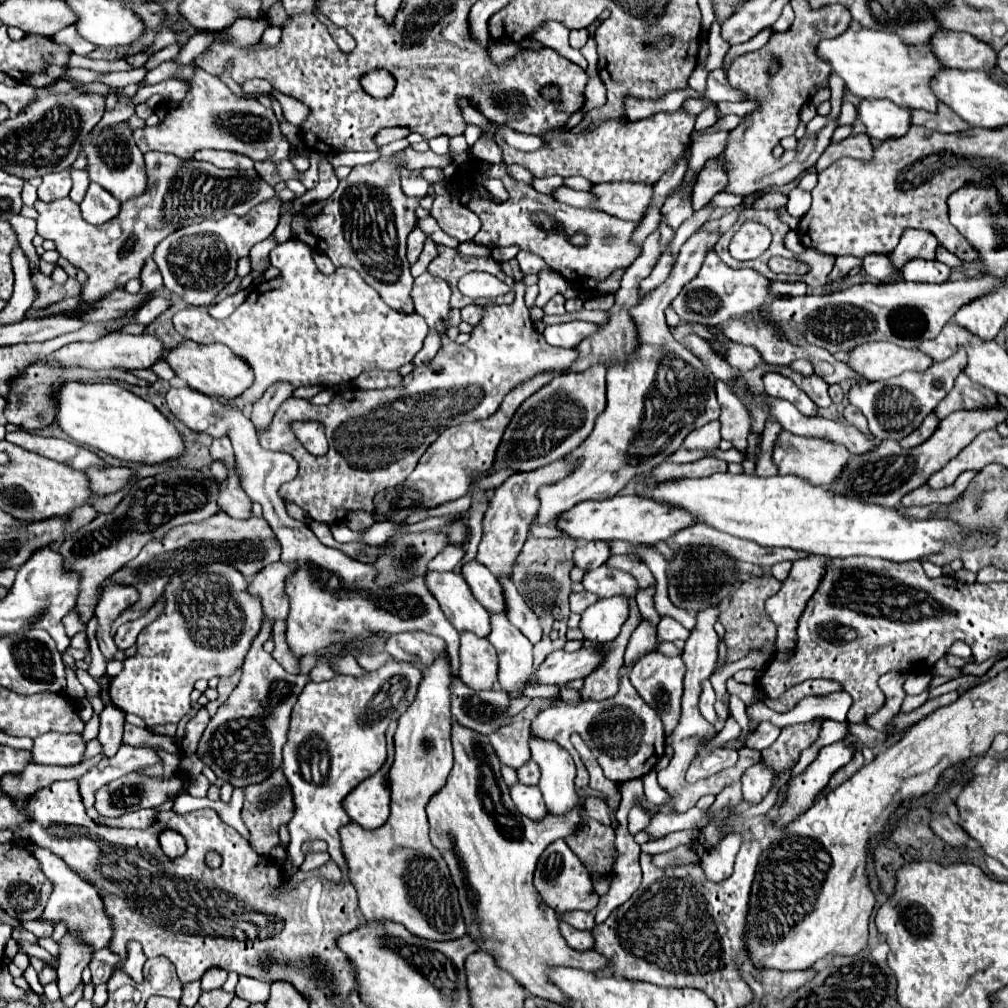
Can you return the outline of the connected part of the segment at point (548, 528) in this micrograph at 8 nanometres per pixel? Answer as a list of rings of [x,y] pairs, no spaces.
[[[533,525],[531,533],[535,533],[535,537],[561,537],[563,531],[557,529],[557,525]]]

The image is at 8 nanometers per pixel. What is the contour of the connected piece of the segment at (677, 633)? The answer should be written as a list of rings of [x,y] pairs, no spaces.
[[[663,617],[661,623],[659,623],[659,627],[657,627],[657,643],[655,643],[653,649],[657,649],[661,643],[673,641],[673,639],[683,639],[685,641],[689,635],[691,633],[679,621],[675,621],[671,617]]]

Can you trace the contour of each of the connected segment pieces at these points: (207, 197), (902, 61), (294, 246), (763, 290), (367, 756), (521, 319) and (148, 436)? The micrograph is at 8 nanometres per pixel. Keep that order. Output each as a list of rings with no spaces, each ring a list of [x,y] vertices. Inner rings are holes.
[[[159,151],[145,153],[145,177],[145,193],[125,201],[119,215],[101,227],[83,221],[79,205],[69,197],[51,203],[35,201],[33,205],[39,213],[37,233],[43,239],[51,239],[61,257],[89,275],[83,291],[83,299],[89,303],[117,289],[117,285],[139,277],[145,259],[171,231],[187,223],[201,223],[203,219],[221,219],[227,213],[245,215],[249,209],[263,203],[263,199],[275,197],[275,189],[265,183],[255,169],[249,173],[241,169],[219,169],[211,163],[179,159],[177,155]]]
[[[847,29],[835,39],[825,39],[817,49],[819,57],[827,59],[833,71],[843,77],[845,89],[863,99],[891,99],[907,109],[937,111],[937,97],[931,89],[931,79],[945,67],[929,45],[907,45],[899,35],[871,29]]]
[[[289,239],[283,245],[277,245],[271,255],[271,265],[281,271],[281,275],[273,281],[263,281],[255,285],[245,299],[243,305],[235,309],[235,313],[227,319],[213,319],[201,309],[183,309],[173,317],[175,329],[185,337],[199,345],[207,343],[223,343],[235,355],[245,359],[255,371],[255,383],[247,393],[237,401],[229,401],[233,409],[245,409],[253,405],[263,391],[275,381],[289,381],[295,387],[301,385],[341,385],[355,379],[365,369],[399,369],[405,363],[413,361],[413,357],[423,347],[423,339],[427,337],[427,323],[421,315],[415,313],[399,313],[391,309],[375,291],[369,287],[363,277],[351,267],[337,267],[335,273],[323,275],[313,257],[311,249],[297,239]]]
[[[709,251],[699,275],[687,283],[687,287],[683,287],[671,307],[681,317],[681,321],[719,325],[731,317],[739,317],[763,307],[769,297],[769,281],[763,275],[753,269],[731,269],[715,255],[715,251]]]
[[[387,661],[377,671],[365,673],[361,677],[347,677],[347,675],[335,675],[331,681],[325,683],[309,683],[303,693],[299,695],[293,713],[291,713],[291,725],[287,731],[287,743],[283,745],[283,771],[287,781],[293,789],[295,799],[295,815],[289,821],[289,855],[287,861],[299,869],[303,863],[303,851],[301,843],[307,839],[323,839],[329,845],[331,859],[343,869],[343,877],[349,881],[349,869],[343,857],[341,841],[339,841],[339,829],[347,823],[351,823],[349,815],[343,811],[343,799],[353,791],[363,779],[371,777],[379,771],[379,767],[385,763],[385,731],[393,721],[407,711],[411,705],[411,699],[415,699],[415,691],[419,687],[421,671],[409,663],[409,661]]]
[[[521,283],[521,287],[515,287],[515,301],[511,305],[485,305],[483,319],[473,327],[471,339],[465,345],[445,341],[433,361],[411,371],[397,387],[375,391],[341,389],[329,405],[321,407],[297,397],[283,401],[271,423],[259,431],[259,443],[265,449],[289,453],[299,463],[297,477],[283,483],[279,495],[307,511],[313,521],[325,525],[343,521],[351,511],[373,513],[373,497],[387,487],[403,483],[427,447],[447,427],[491,417],[503,397],[535,373],[565,373],[575,361],[577,351],[551,347],[535,331],[523,295],[525,285]],[[307,419],[325,425],[329,453],[323,457],[307,453],[291,435],[289,423]]]
[[[67,383],[59,389],[57,399],[57,423],[79,445],[89,445],[139,465],[177,461],[185,453],[185,441],[173,423],[155,405],[117,383]]]

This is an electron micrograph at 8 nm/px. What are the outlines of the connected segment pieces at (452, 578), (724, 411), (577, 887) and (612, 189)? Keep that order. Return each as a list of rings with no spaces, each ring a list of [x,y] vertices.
[[[433,571],[427,575],[427,587],[459,633],[471,631],[477,637],[487,637],[491,633],[489,611],[473,599],[473,593],[461,575],[453,571]]]
[[[715,383],[717,401],[721,405],[721,437],[731,441],[737,451],[747,453],[747,435],[749,435],[749,415],[743,403],[731,393],[725,383]]]
[[[563,839],[551,843],[541,853],[541,857],[537,861],[537,869],[535,869],[535,889],[539,891],[543,903],[549,905],[557,913],[567,913],[567,911],[575,911],[575,909],[593,911],[595,903],[599,901],[599,897],[593,891],[587,869],[583,867],[583,863],[579,863],[579,859],[575,859],[575,853],[567,847],[567,843]]]
[[[615,181],[599,183],[591,187],[591,193],[597,197],[595,209],[615,215],[623,221],[641,221],[653,203],[653,185]]]

